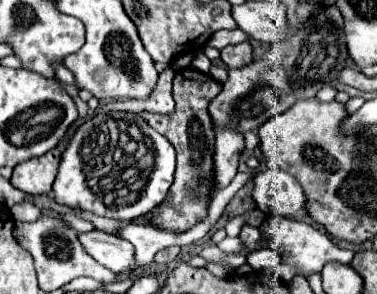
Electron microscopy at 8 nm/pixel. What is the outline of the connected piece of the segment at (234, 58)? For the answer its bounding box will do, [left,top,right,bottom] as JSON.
[220,41,252,69]

